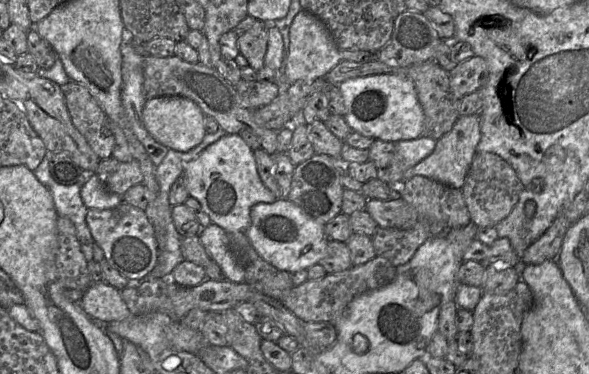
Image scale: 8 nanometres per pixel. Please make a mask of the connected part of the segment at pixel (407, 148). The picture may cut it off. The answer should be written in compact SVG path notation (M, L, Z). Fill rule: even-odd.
M421 135L416 139L396 142L395 156L389 167L379 173L378 178L394 186L405 181L405 174L435 149L437 140Z

